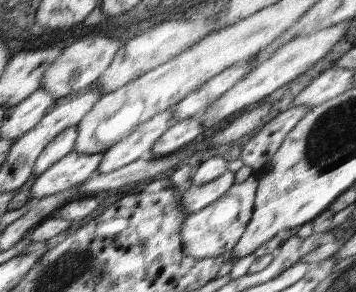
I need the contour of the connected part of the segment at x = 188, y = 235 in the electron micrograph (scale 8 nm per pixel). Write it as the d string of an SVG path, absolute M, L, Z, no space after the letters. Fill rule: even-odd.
M255 173L246 181L235 183L214 203L204 206L194 213L188 213L180 230L183 250L190 257L216 257L230 253L242 237L252 214L255 211L255 197L259 179Z

